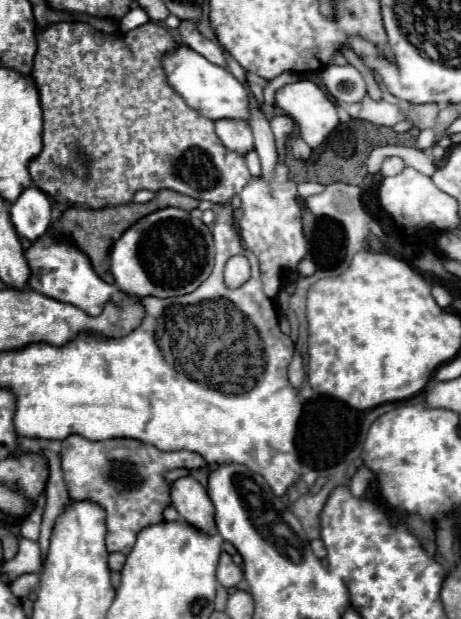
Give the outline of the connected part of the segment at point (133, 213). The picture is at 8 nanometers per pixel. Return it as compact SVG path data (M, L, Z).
M161 189L161 191L157 191L155 197L153 197L151 201L147 201L147 203L133 203L133 201L131 201L131 203L125 203L125 205L103 207L103 209L69 207L69 209L63 211L59 223L53 225L51 231L57 233L57 235L61 235L61 237L71 237L73 243L75 243L77 247L81 247L81 249L89 255L89 259L91 259L95 271L99 273L99 277L101 277L103 281L107 281L107 283L113 283L113 275L111 275L111 271L109 271L109 253L111 253L113 243L125 233L125 229L129 229L135 221L139 221L141 217L145 217L145 215L157 211L157 209L163 209L163 207L179 207L179 209L191 211L191 209L195 209L197 205L199 205L199 201L193 199L193 197L179 195L179 193L175 193L175 191L171 191L171 189Z

